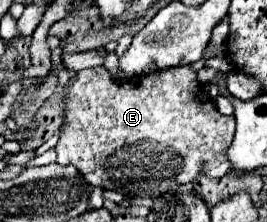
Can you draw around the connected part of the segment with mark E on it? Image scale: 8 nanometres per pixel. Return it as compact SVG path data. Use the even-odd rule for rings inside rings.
M191 65L153 71L127 81L111 81L105 67L79 71L65 101L65 129L55 145L57 163L73 165L95 187L119 191L125 197L157 197L173 183L193 183L199 175L223 177L229 171L225 149L235 133L235 117L221 115L213 101L203 99Z

